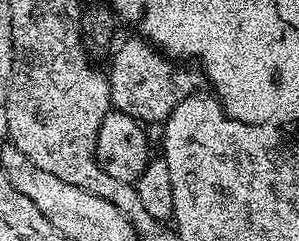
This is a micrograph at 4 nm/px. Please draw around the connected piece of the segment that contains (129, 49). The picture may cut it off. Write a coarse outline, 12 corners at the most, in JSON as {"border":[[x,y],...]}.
{"border":[[133,36],[112,54],[110,105],[165,123],[197,69]]}

